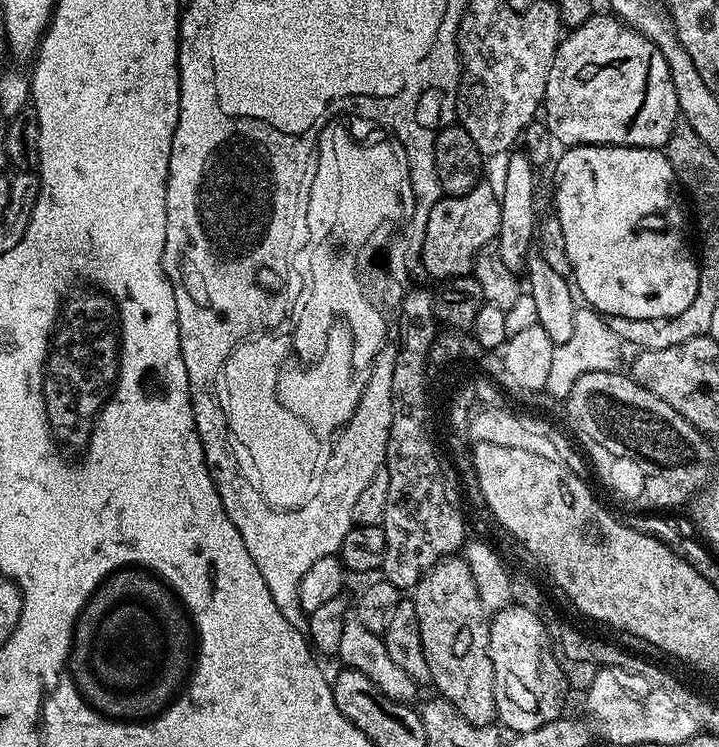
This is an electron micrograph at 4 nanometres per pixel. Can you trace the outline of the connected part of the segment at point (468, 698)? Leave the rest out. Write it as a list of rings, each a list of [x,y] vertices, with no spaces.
[[[459,555],[440,560],[415,586],[416,613],[422,634],[422,650],[426,666],[430,666],[430,684],[436,687],[439,699],[450,702],[466,722],[474,726],[489,727],[497,719],[494,694],[494,666],[488,649],[489,617],[478,598],[478,590],[472,581],[470,568]]]

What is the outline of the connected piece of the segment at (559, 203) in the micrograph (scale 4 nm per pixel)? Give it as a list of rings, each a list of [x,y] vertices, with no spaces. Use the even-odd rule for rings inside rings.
[[[581,144],[568,146],[559,153],[555,161],[556,168],[556,208],[554,214],[563,220],[562,235],[566,237],[566,254],[570,258],[572,267],[570,276],[574,281],[574,288],[582,297],[587,307],[605,317],[621,316],[622,318],[674,318],[674,314],[682,314],[690,302],[694,302],[694,294],[698,294],[700,281],[700,264],[692,256],[688,256],[688,244],[684,241],[684,216],[676,205],[676,196],[672,193],[674,177],[667,155],[659,148],[625,148],[623,146],[605,146],[603,144]]]

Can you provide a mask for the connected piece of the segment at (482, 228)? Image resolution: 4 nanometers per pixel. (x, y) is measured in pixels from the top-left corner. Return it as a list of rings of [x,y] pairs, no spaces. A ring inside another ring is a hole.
[[[481,182],[461,196],[444,196],[430,210],[424,226],[420,262],[436,282],[467,276],[472,271],[478,250],[493,243],[500,221],[500,197],[495,187]]]

